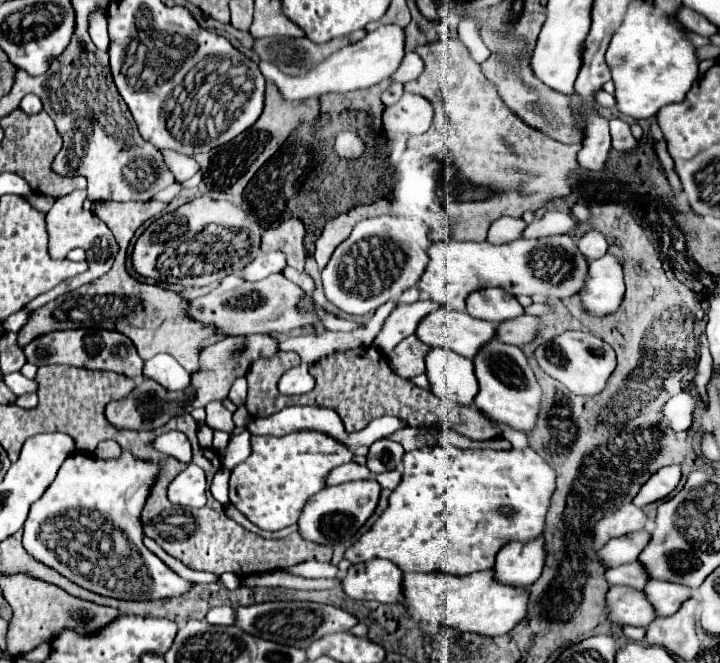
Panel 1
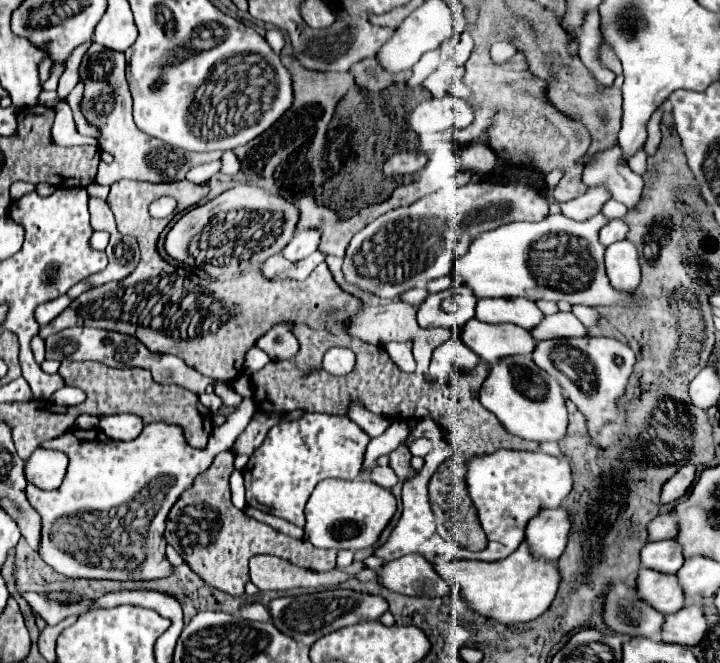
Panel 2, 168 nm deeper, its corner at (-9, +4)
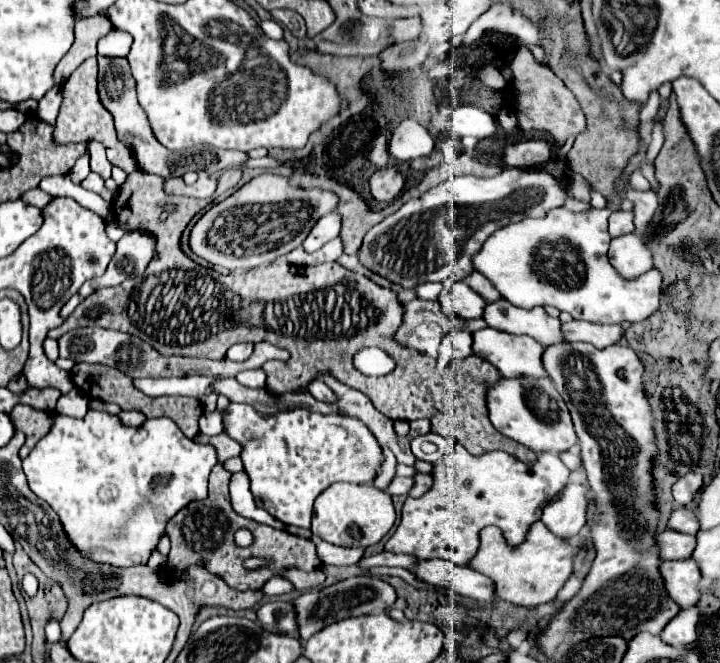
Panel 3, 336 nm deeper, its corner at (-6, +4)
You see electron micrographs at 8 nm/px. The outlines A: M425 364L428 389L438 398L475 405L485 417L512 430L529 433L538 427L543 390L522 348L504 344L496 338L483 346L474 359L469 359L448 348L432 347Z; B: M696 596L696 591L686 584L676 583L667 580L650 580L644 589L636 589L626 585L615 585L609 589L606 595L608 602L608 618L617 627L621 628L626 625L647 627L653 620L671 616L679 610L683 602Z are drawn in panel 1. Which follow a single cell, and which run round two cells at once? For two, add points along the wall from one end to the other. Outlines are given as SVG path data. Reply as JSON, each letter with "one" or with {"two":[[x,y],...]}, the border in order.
{"A":{"two":[[473,359],[473,372],[477,381],[477,390],[472,400],[473,404]]},"B":{"two":[[644,589],[643,591],[653,605],[658,617]]}}

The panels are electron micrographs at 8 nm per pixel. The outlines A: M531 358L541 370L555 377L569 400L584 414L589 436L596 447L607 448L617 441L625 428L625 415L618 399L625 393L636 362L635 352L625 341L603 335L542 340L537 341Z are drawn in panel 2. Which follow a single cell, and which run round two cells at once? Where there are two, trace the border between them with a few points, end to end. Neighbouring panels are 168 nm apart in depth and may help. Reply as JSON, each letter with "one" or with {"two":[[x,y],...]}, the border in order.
{"A":"one"}

